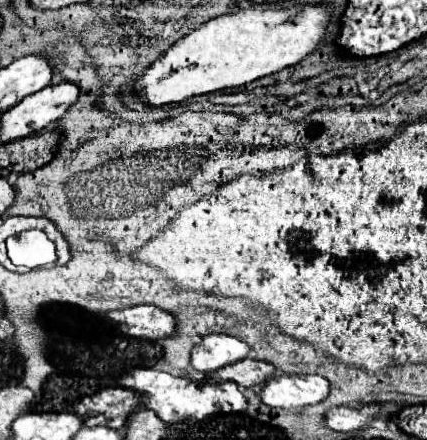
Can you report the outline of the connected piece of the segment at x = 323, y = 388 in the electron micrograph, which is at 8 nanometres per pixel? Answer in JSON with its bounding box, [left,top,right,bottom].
[259,372,331,410]

